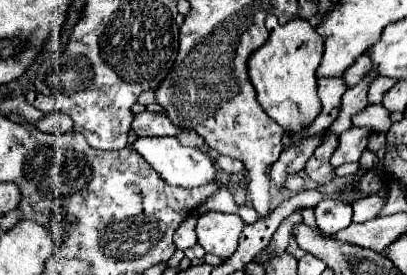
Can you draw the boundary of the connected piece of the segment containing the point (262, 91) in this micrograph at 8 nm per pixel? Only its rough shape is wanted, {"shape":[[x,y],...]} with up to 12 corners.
{"shape":[[274,29],[248,61],[260,107],[286,135],[322,111],[322,37]]}

